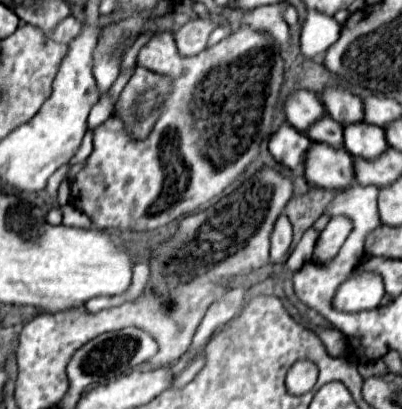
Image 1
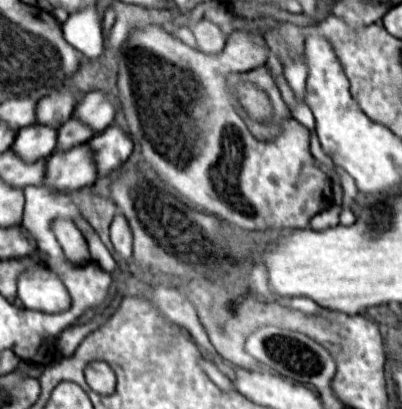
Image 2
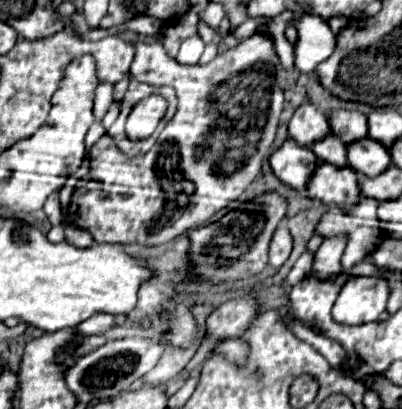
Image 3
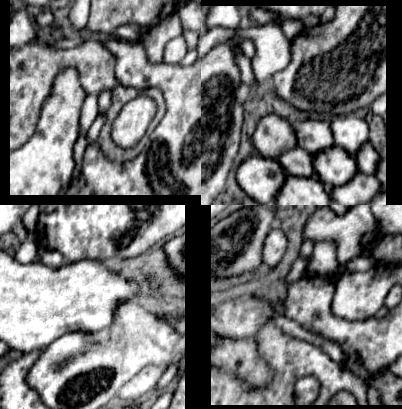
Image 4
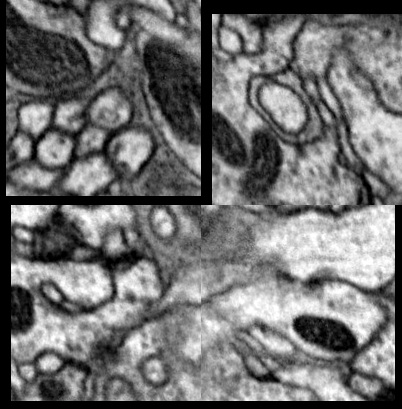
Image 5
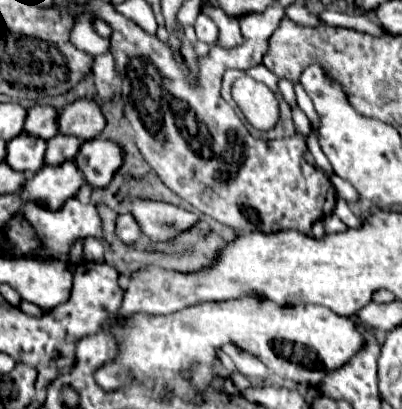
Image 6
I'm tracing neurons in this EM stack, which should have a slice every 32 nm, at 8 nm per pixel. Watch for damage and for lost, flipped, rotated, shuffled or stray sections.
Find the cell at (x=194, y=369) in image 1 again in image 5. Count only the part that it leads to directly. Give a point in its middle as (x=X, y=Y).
(x=256, y=368)

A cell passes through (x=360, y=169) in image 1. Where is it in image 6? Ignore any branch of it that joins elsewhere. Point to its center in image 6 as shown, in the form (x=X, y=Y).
(x=0, y=180)

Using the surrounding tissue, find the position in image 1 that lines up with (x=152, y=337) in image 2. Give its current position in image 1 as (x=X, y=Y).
(x=249, y=337)

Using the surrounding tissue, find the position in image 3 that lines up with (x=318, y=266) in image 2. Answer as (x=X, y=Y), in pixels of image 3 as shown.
(x=84, y=282)

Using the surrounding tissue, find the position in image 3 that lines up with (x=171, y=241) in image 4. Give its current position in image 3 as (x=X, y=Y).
(x=202, y=230)

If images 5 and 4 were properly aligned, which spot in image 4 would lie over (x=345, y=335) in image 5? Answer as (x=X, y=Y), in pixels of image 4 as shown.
(x=65, y=392)

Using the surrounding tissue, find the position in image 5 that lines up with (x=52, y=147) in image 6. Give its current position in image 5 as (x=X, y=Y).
(x=79, y=144)

